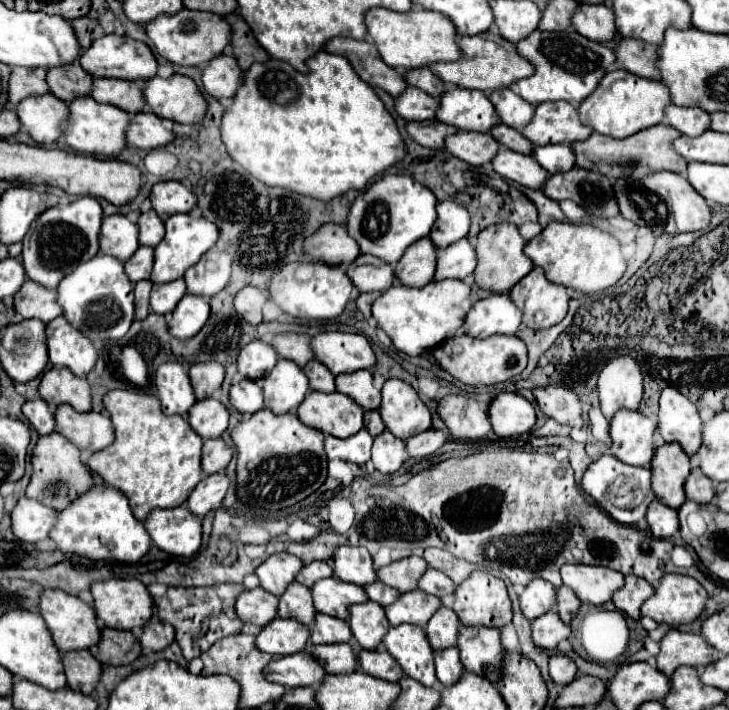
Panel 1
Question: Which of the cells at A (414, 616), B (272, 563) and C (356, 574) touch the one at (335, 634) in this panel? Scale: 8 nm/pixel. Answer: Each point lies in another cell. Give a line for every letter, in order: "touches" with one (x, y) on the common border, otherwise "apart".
A: apart
B: apart
C: apart

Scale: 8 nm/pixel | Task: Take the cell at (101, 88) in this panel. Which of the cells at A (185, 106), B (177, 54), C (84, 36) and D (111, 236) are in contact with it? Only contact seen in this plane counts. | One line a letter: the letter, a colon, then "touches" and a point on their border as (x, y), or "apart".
A: touches (144, 97)
B: apart
C: apart
D: apart

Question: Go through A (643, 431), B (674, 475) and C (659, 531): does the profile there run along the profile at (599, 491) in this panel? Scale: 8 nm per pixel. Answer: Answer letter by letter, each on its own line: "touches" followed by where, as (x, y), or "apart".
A: touches (626, 463)
B: touches (650, 482)
C: touches (648, 506)

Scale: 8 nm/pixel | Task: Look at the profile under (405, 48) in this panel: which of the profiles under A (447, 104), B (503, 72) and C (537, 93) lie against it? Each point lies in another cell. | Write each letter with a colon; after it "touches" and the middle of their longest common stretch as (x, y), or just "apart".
A: apart
B: touches (451, 61)
C: apart

